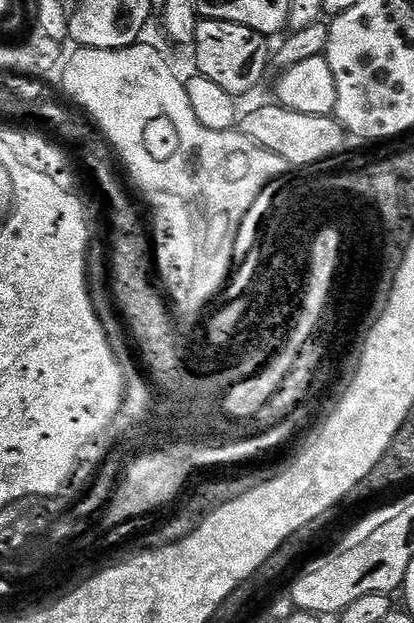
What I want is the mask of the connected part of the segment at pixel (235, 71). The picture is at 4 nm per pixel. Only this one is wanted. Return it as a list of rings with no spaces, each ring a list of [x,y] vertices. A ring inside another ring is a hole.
[[[201,19],[192,46],[197,47],[196,74],[207,77],[207,81],[215,81],[222,89],[233,96],[247,93],[249,89],[260,88],[261,78],[265,70],[271,67],[271,46],[266,36],[255,29],[247,29],[247,25],[239,25],[222,19]]]

